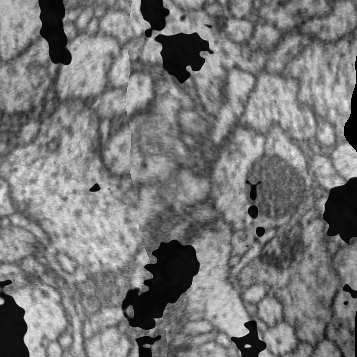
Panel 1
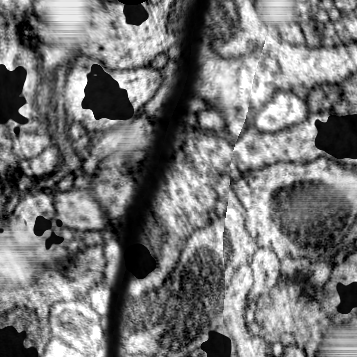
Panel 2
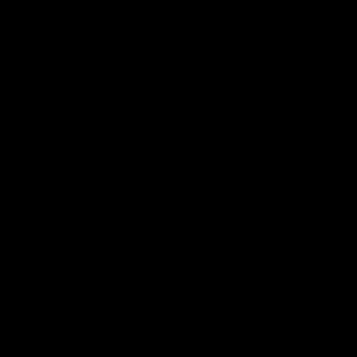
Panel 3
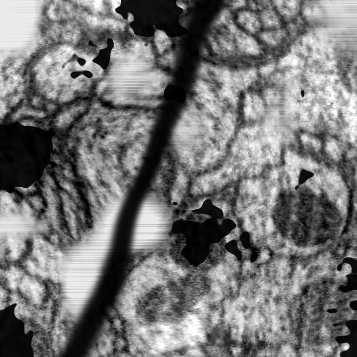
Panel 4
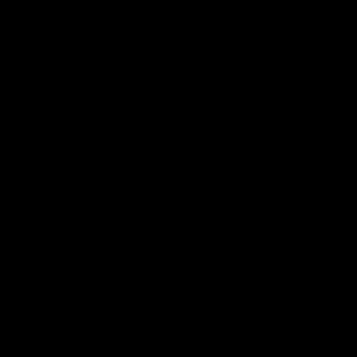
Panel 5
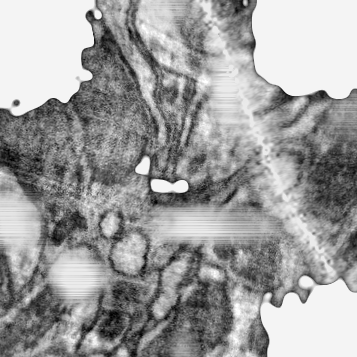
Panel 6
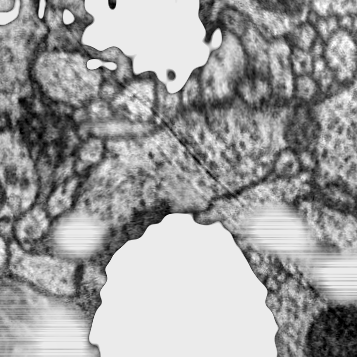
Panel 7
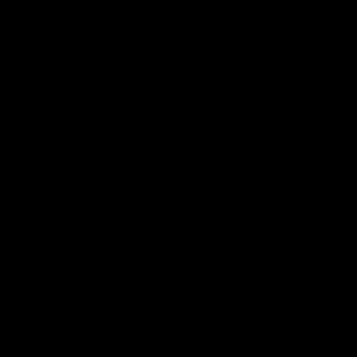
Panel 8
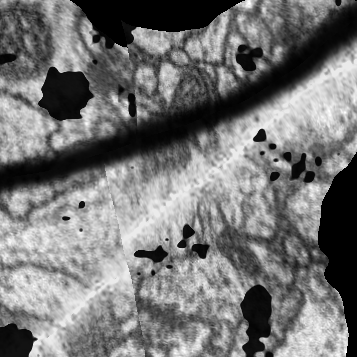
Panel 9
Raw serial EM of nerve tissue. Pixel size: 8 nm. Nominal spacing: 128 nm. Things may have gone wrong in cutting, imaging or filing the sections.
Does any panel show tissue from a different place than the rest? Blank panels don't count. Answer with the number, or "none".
6

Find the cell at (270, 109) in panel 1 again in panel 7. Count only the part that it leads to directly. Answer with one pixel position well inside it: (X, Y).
(269, 201)

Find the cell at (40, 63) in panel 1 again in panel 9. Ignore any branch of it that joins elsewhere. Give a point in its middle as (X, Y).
(17, 129)

